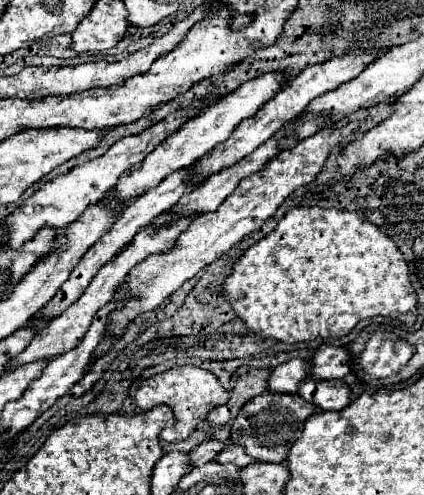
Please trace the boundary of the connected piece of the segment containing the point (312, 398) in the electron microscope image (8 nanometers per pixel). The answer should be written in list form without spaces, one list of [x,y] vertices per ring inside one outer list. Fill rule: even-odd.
[[[307,379],[299,389],[299,395],[323,411],[339,411],[349,405],[351,389],[341,379],[325,379],[325,381]]]

